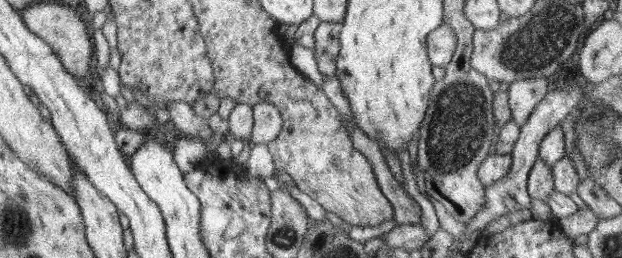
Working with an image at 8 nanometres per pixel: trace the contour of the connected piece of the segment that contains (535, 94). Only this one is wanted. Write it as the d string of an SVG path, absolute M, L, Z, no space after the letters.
M519 79L508 83L506 95L511 109L511 119L523 126L532 113L533 107L547 92L547 79Z

